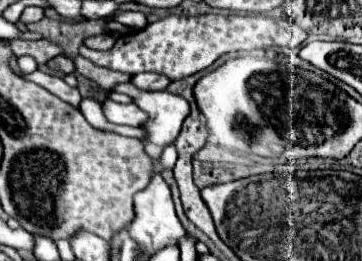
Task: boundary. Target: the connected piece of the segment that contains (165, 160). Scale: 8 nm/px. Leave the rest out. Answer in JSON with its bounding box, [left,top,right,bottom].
[159,143,177,169]

